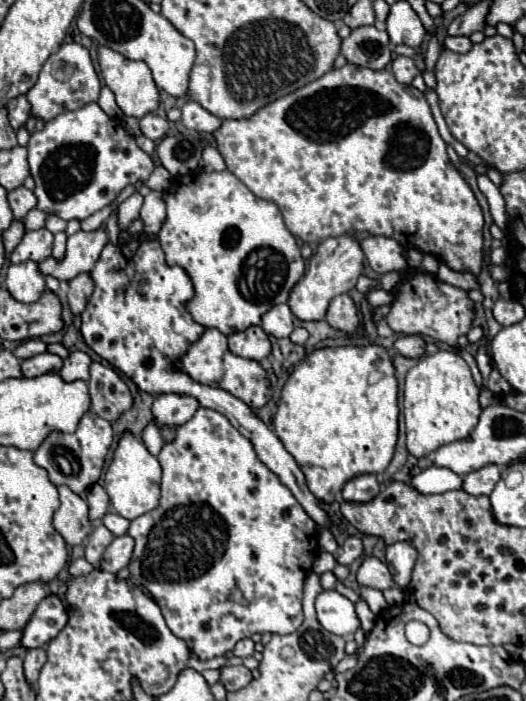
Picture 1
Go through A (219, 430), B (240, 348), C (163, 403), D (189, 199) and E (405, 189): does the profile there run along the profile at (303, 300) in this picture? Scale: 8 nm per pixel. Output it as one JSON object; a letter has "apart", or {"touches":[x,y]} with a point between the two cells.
{"A":"apart","B":"apart","C":"apart","D":{"touches":[297,282]},"E":{"touches":[333,235]}}

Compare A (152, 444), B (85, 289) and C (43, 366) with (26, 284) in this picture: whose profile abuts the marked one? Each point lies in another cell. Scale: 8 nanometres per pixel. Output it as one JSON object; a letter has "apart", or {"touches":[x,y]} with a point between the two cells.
{"A":"apart","B":"apart","C":"apart"}

